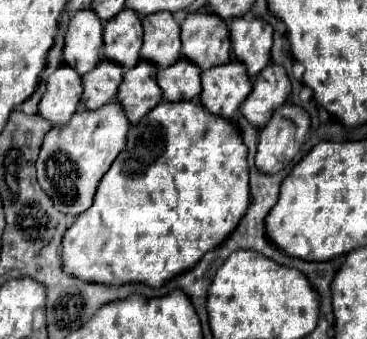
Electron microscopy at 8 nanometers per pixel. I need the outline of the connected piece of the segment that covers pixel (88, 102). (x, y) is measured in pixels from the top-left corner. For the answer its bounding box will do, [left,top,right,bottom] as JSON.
[82,61,124,109]

